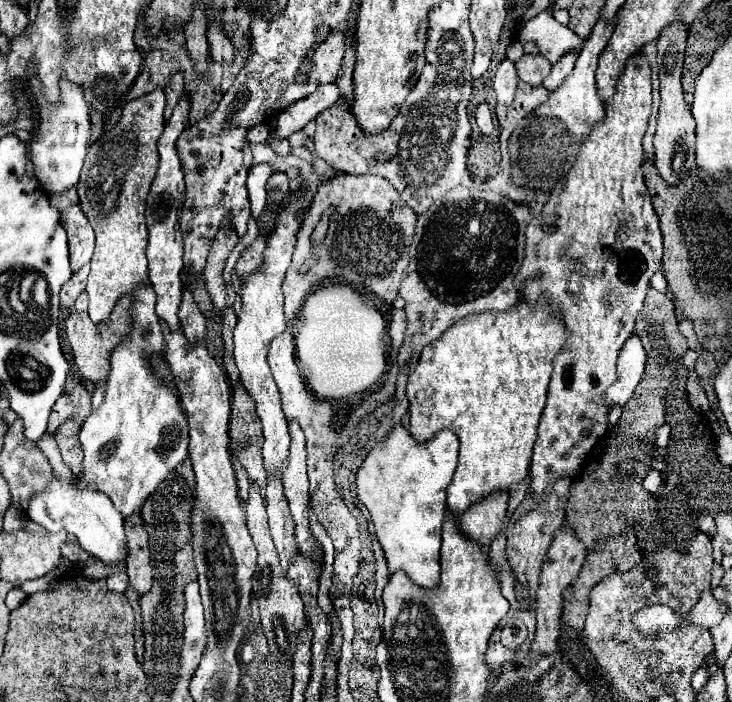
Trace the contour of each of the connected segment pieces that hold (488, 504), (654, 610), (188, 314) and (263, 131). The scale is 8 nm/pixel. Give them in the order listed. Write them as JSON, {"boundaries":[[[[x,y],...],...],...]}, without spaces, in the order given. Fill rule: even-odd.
{"boundaries":[[[[496,491],[478,501],[476,505],[470,505],[458,517],[458,525],[464,533],[468,533],[468,537],[478,541],[480,545],[490,545],[502,527],[506,507],[508,507],[506,491]]],[[[652,605],[652,607],[644,607],[642,611],[638,611],[632,617],[634,625],[644,631],[644,633],[654,633],[654,627],[678,627],[684,621],[680,621],[678,615],[674,615],[670,611],[670,607],[666,605]]],[[[184,289],[182,291],[182,303],[180,303],[180,325],[182,325],[182,331],[188,339],[192,339],[192,343],[196,339],[204,339],[204,331],[206,331],[206,319],[204,315],[200,313],[190,289]]],[[[258,123],[258,125],[250,127],[248,133],[246,133],[246,139],[250,143],[262,143],[266,137],[268,137],[268,127],[264,123]]]]}

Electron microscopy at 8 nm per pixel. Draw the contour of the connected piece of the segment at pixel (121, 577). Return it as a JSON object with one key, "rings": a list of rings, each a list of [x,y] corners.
{"rings":[[[114,573],[106,581],[108,581],[108,589],[114,593],[124,593],[128,587],[128,575],[126,573]]]}

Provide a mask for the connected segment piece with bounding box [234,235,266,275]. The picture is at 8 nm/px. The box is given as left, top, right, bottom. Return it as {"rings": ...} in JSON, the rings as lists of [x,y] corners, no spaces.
{"rings":[[[258,235],[256,241],[240,253],[240,257],[236,261],[236,267],[234,267],[236,273],[238,275],[248,275],[248,273],[256,271],[260,267],[260,263],[262,263],[262,251],[264,251],[264,247],[266,247],[266,241],[264,241],[262,235]]]}

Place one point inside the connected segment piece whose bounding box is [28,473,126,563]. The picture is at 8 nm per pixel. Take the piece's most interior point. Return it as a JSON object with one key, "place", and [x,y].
{"place":[90,515]}

